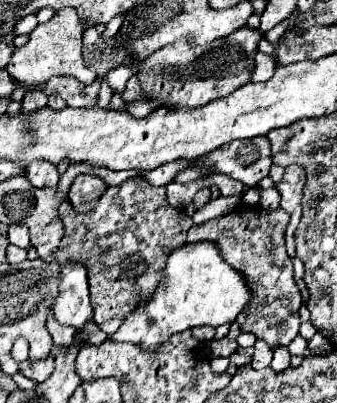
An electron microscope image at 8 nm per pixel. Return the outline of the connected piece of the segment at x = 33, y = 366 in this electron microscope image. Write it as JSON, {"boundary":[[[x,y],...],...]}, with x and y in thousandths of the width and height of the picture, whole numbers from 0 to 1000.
{"boundary":[[[139,883],[128,893],[110,893],[110,898],[68,898],[62,903],[68,913],[68,928],[104,948],[128,948],[145,938],[151,918],[157,918],[157,883]]]}

